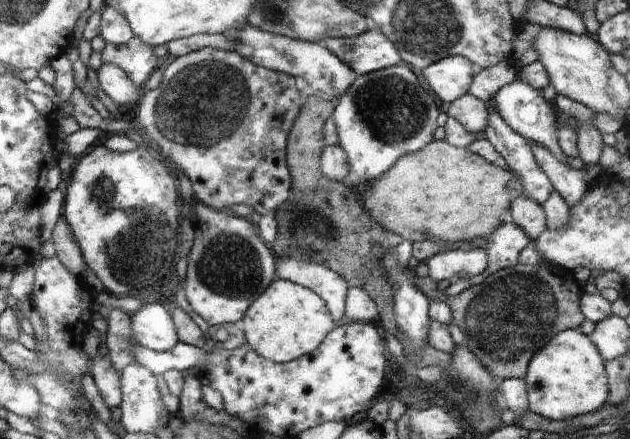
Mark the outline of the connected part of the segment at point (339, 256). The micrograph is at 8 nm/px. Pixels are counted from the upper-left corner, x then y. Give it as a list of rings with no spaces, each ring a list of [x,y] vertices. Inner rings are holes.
[[[318,94],[308,96],[299,109],[288,137],[287,162],[291,175],[291,196],[286,208],[282,206],[275,214],[279,225],[271,248],[280,259],[295,257],[302,261],[318,263],[335,271],[348,281],[349,287],[358,286],[368,293],[378,307],[377,323],[397,336],[394,323],[395,279],[389,276],[385,266],[386,256],[404,240],[382,227],[364,208],[356,190],[326,179],[321,174],[321,159],[325,153],[325,125],[333,118],[338,100],[323,100]],[[296,228],[304,228],[304,232]]]

